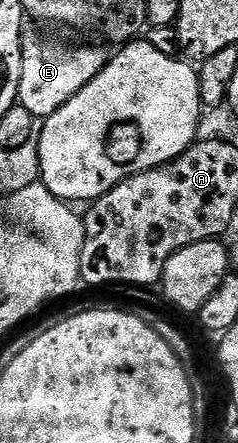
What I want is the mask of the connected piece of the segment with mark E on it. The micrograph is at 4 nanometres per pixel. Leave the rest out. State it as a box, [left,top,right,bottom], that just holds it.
[18,30,108,121]

